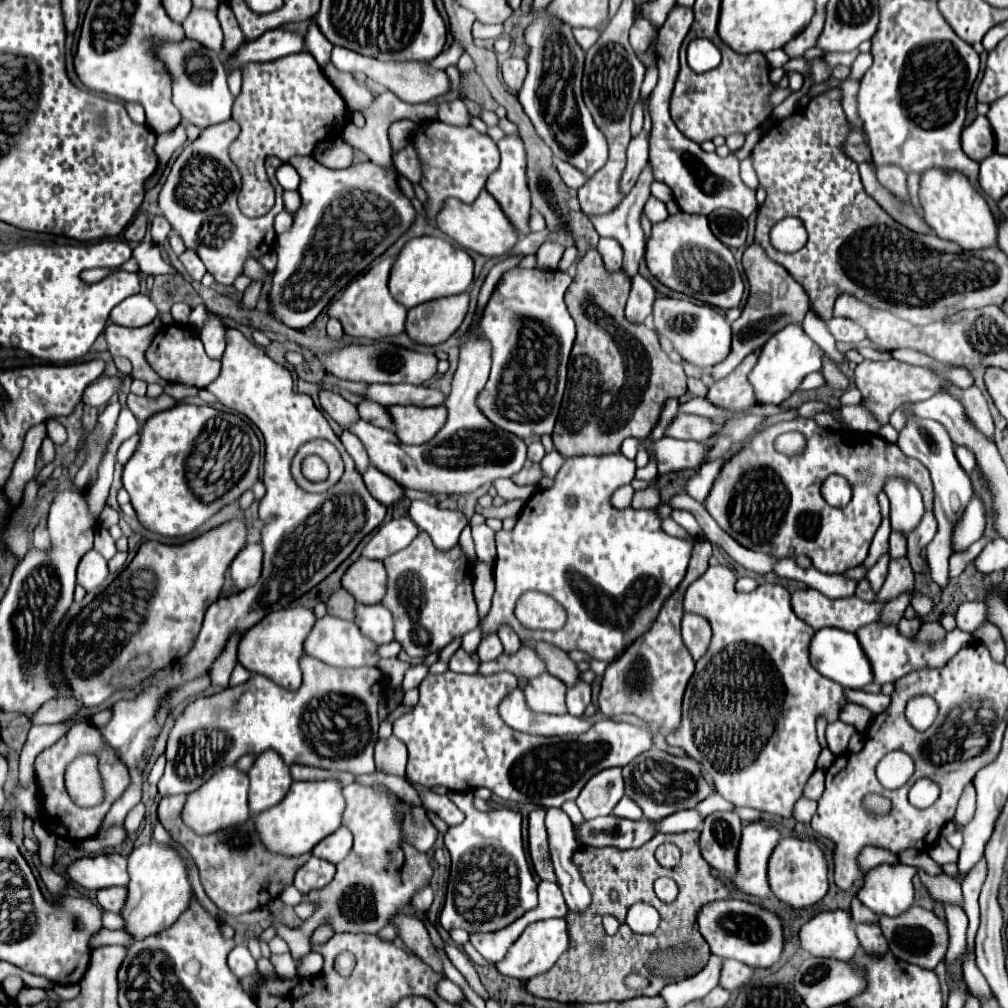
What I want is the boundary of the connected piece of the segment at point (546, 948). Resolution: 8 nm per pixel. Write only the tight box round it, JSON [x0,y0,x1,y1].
[495,918,569,982]

